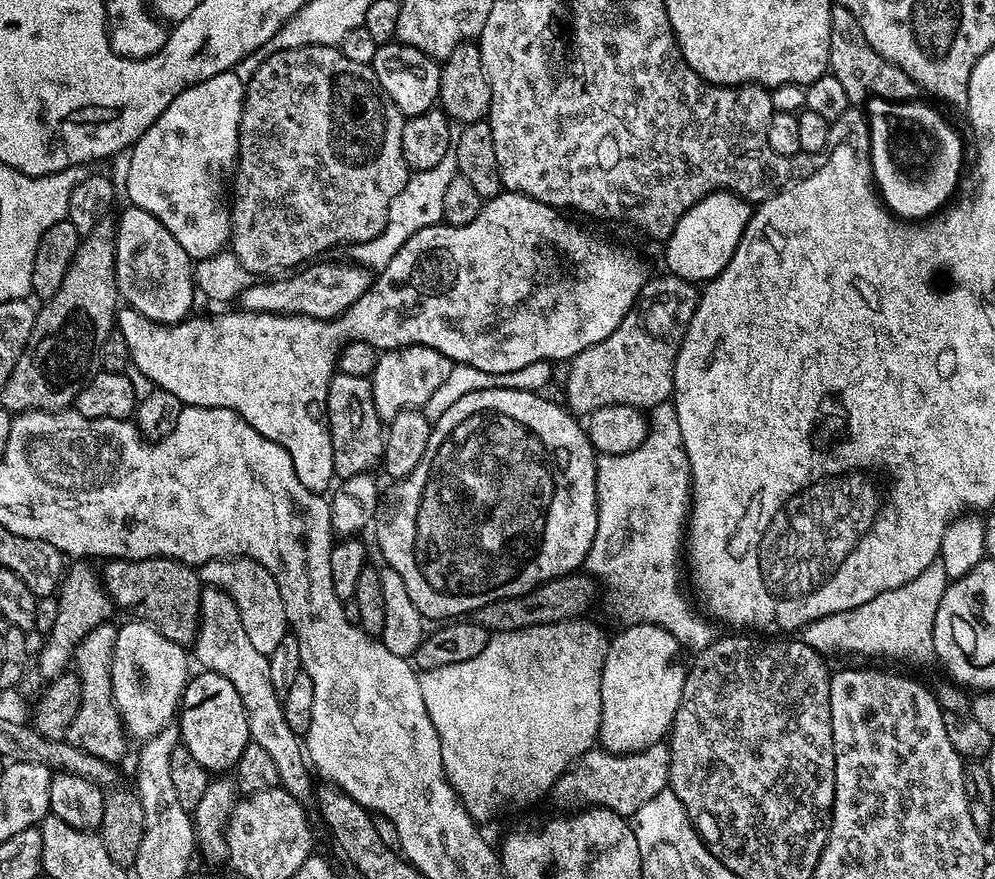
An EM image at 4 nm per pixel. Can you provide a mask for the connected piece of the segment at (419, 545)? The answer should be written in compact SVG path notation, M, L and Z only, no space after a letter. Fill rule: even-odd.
M491 388L466 394L442 414L432 425L430 446L422 454L422 462L414 466L410 475L402 481L393 483L392 489L383 493L380 507L374 517L376 544L384 555L383 563L393 568L406 582L406 591L414 606L425 618L432 622L444 622L449 618L460 618L475 613L476 609L494 602L498 598L510 598L526 594L547 580L556 576L567 576L577 571L587 561L588 551L598 530L598 506L596 505L596 462L598 453L592 449L585 425L580 424L575 415L563 403L555 404L547 400L539 391L527 392L521 388Z

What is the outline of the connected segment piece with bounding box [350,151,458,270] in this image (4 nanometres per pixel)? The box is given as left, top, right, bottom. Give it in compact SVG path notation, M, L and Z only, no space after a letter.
M455 151L445 154L435 166L430 166L430 170L412 172L406 186L402 186L402 190L396 195L394 202L390 202L388 221L382 234L361 244L351 245L351 259L369 270L379 270L387 266L390 258L394 258L394 254L398 254L400 247L414 234L418 234L418 230L443 221L442 198L446 195L446 186L450 186L450 182L457 175Z

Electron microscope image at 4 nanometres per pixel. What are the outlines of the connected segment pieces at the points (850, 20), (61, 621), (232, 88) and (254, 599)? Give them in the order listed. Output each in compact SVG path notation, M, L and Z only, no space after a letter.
M833 7L830 18L830 58L828 59L831 75L842 82L846 89L849 105L863 105L869 97L892 101L912 102L921 95L920 87L912 81L897 64L891 64L862 34L862 26L850 10Z
M76 562L67 569L62 583L58 589L58 618L54 618L54 626L46 634L48 640L40 652L40 672L45 678L59 676L69 667L80 640L94 626L113 619L114 605L108 597L101 577L91 568L91 563Z
M234 71L199 80L174 97L170 106L162 110L160 117L130 149L132 157L128 160L128 200L158 218L174 234L193 262L223 252L230 244L232 218L226 207L226 189L236 167L245 87L246 84L238 80Z
M221 558L211 560L199 565L198 575L205 585L213 588L221 588L238 606L242 614L242 626L246 626L246 635L250 637L250 643L258 649L258 654L268 657L274 650L278 650L278 642L282 642L284 636L289 635L290 629L286 618L286 606L282 602L282 594L278 590L278 582L274 582L271 574L263 568L257 560L247 558Z

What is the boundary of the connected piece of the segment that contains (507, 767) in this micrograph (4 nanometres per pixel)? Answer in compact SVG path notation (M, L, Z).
M588 618L563 620L557 624L530 626L526 630L510 630L489 635L486 650L482 650L478 658L429 668L419 673L422 702L426 702L426 714L430 714L430 722L434 722L434 730L438 730L438 738L442 742L444 776L473 820L483 822L490 819L503 804L512 804L515 800L536 800L543 792L544 795L551 793L560 774L570 768L583 752L594 747L602 722L602 666L606 662L609 643L609 637L604 637L603 630L598 625L591 624Z

